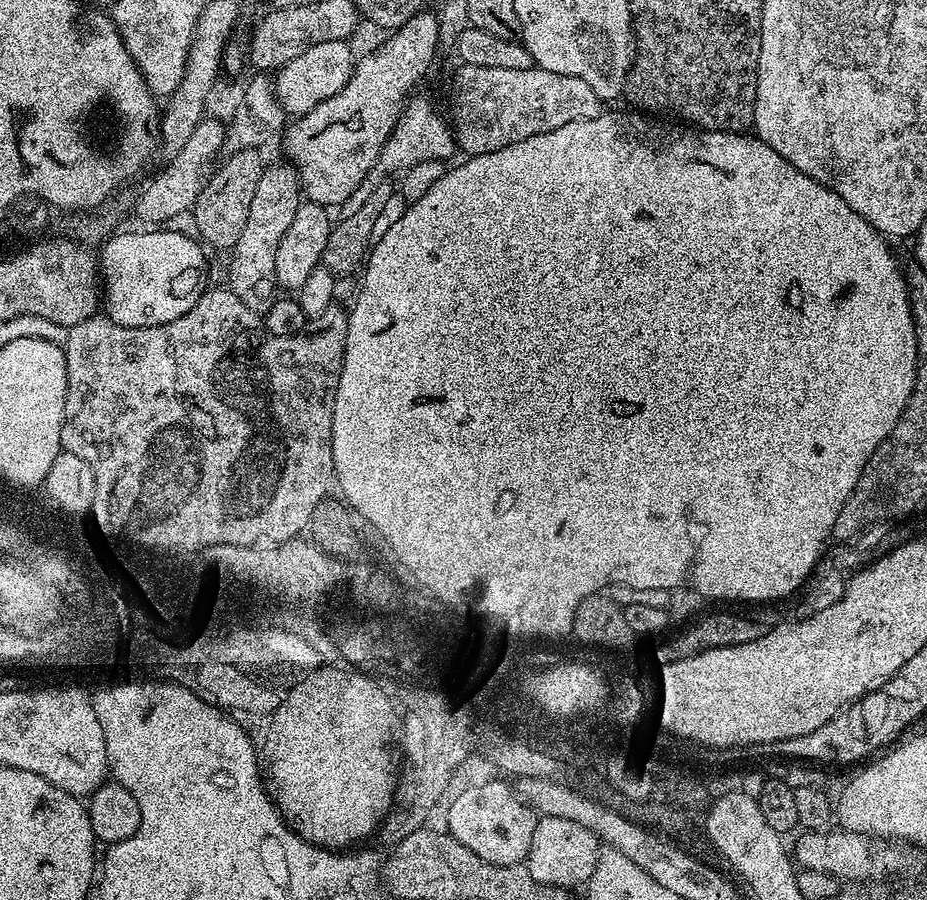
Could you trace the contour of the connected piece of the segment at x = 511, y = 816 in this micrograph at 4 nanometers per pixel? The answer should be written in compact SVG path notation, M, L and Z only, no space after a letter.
M488 780L485 784L472 784L462 789L453 798L446 828L462 846L474 850L478 858L495 864L518 864L527 861L537 819L537 813L520 799L511 783Z

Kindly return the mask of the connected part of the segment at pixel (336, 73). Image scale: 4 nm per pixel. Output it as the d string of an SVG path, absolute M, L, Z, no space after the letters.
M335 40L334 42L318 42L298 58L290 58L275 73L274 87L276 100L282 105L289 117L299 118L305 116L318 102L326 102L326 98L334 98L346 82L350 82L354 67L354 53L348 40Z

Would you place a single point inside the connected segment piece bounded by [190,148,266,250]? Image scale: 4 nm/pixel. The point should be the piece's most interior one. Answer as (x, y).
(221, 209)

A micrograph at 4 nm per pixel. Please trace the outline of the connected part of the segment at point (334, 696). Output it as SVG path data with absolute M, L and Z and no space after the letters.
M335 639L326 644L326 654L318 660L318 668L304 670L302 678L296 678L292 684L284 686L284 694L278 696L278 702L274 702L268 710L250 710L246 708L246 718L239 724L244 732L251 736L265 734L262 738L264 744L255 745L256 758L260 765L260 775L266 785L266 791L272 798L272 803L282 813L285 824L296 832L304 840L311 844L329 850L344 850L347 844L355 840L364 840L368 835L375 833L383 824L385 816L392 809L392 799L396 793L396 785L392 783L392 771L398 767L398 748L390 737L388 728L396 724L396 716L392 716L392 708L388 708L388 700L384 700L384 692L377 687L378 679L375 675L367 676L367 671L356 668L349 662L347 655L342 651L341 645Z

